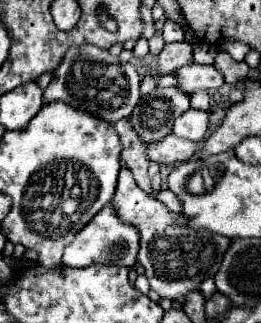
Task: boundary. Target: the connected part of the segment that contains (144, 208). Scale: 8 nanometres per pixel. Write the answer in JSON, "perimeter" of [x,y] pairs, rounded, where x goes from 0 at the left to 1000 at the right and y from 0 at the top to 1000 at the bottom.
{"perimeter":[[[483,517],[460,523],[429,628],[460,678],[506,690],[536,715],[529,808],[552,820],[567,851],[598,845],[590,876],[613,920],[644,920],[667,932],[667,920],[705,920],[713,907],[751,895],[789,858],[828,851],[889,740],[866,740],[858,728],[820,728],[812,715],[743,715],[736,703],[713,703],[713,672],[651,659],[628,628],[552,598]]]}

